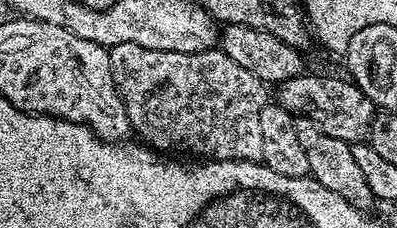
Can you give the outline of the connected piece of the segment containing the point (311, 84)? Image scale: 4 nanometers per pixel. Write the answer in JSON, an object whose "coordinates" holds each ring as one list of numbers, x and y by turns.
{"coordinates":[[302,74,276,85,276,103,282,104,294,117,305,116,315,122,331,138,339,138,348,144,364,141,375,115,371,98,359,90,359,86,348,78,337,76,309,76]]}

